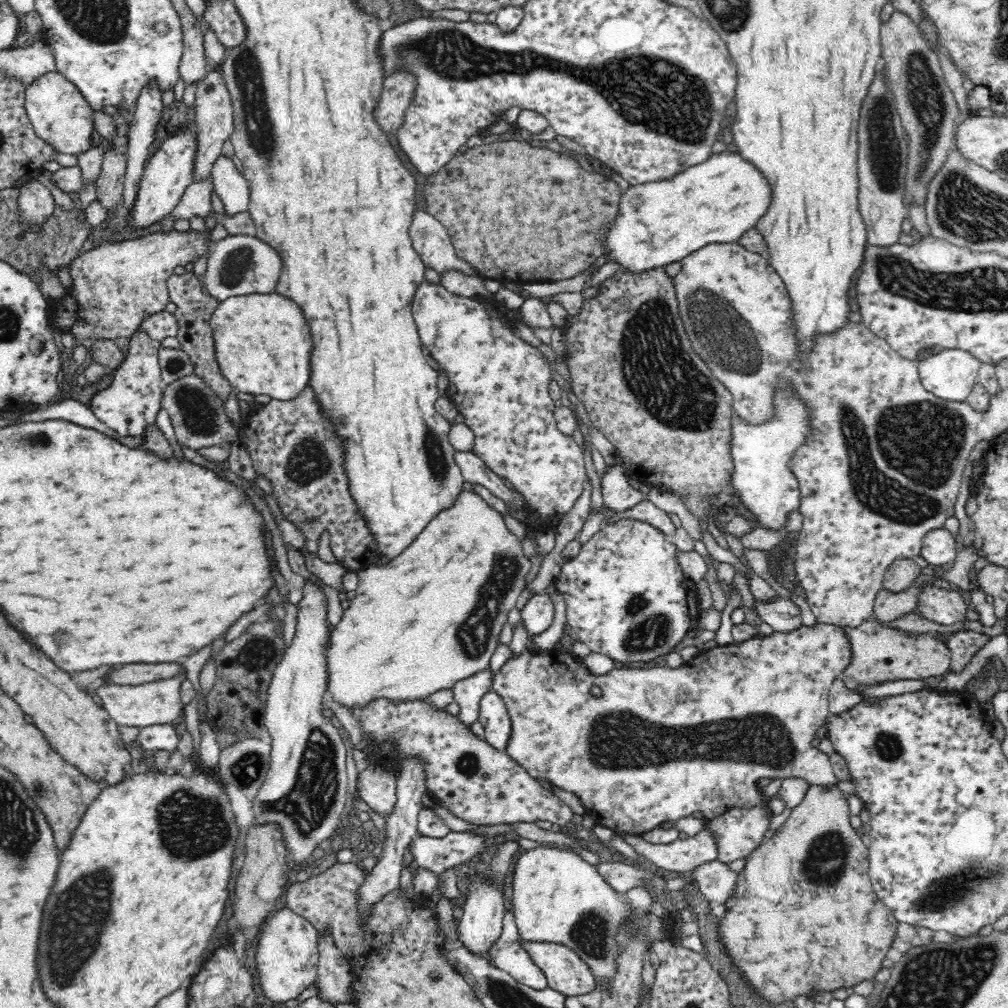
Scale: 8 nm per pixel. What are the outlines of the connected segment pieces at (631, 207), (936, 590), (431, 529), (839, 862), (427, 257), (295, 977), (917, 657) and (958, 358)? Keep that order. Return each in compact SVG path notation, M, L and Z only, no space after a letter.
M722 151L713 154L702 164L688 168L686 172L663 183L630 185L621 194L618 216L607 231L608 259L620 266L643 271L655 266L666 266L681 261L691 252L714 243L738 243L740 236L756 228L772 206L772 185L768 177L752 161L744 159L738 152Z
M940 586L922 590L917 608L924 618L942 626L964 622L968 612L968 604L958 591L946 590Z
M462 489L454 502L450 508L441 510L436 516L433 516L422 532L415 536L414 540L399 555L392 557L386 564L376 566L375 563L356 571L358 584L355 588L355 597L351 600L349 607L344 610L340 622L332 627L330 646L328 646L329 698L340 705L348 708L359 707L376 697L388 697L398 701L424 699L438 690L453 689L454 684L460 683L460 680L471 679L480 672L488 671L492 656L498 648L500 632L504 630L504 626L508 622L508 614L514 610L520 594L524 592L526 578L530 576L530 570L532 570L532 563L530 558L524 554L520 538L514 532L510 532L510 528L506 526L506 518L498 510L489 506L478 493Z
M810 785L805 798L799 806L790 812L786 821L777 828L772 838L766 839L750 855L745 858L745 866L738 874L738 886L734 898L726 902L726 917L721 920L719 936L724 941L726 949L730 951L732 961L746 973L746 979L762 993L762 997L770 999L772 1003L794 1000L797 996L806 995L814 991L833 991L848 988L861 980L873 980L876 972L881 968L881 962L886 957L893 942L898 920L883 904L875 893L868 874L868 846L867 840L850 824L850 804L846 795L836 785Z
M415 210L409 228L412 246L420 254L424 264L438 273L448 269L460 269L474 275L473 268L462 262L451 245L444 225L425 211Z
M290 908L278 910L274 916L267 918L266 925L259 934L257 952L255 954L256 969L264 995L274 1003L284 1003L298 998L310 984L315 984L319 970L319 936L313 924Z
M877 618L858 628L844 627L852 647L852 662L840 677L848 689L858 692L858 686L872 686L893 680L924 680L931 676L948 676L951 658L948 647L937 632L909 633L886 627Z
M945 350L917 366L920 382L930 394L950 402L964 402L977 382L980 363L960 350Z

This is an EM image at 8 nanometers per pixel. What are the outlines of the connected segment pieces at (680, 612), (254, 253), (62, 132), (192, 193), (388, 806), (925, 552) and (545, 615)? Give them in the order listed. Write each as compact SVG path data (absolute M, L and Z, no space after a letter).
M622 518L615 523L603 524L601 529L581 546L581 550L575 558L565 561L560 575L553 582L558 594L562 594L562 598L564 598L568 626L576 632L578 640L582 644L586 644L592 652L612 658L619 666L627 666L632 662L652 662L658 656L664 656L664 654L674 651L674 648L684 640L688 632L697 627L700 611L696 598L696 582L684 575L678 550L673 539L669 539L659 528L643 520Z
M228 235L210 249L203 286L207 293L216 297L219 302L232 296L276 293L282 268L282 257L276 249L272 248L272 245L260 240L257 236Z
M57 70L40 75L27 84L25 93L27 115L36 134L48 141L59 153L78 156L90 148L92 138L97 137L93 127L94 110L82 99L80 92Z
M211 174L203 179L195 180L186 188L186 192L180 198L180 202L176 204L176 208L158 224L160 228L157 232L170 234L170 232L174 232L174 224L178 220L208 216L213 211L212 192L215 192L215 190Z
M368 766L366 772L358 775L358 790L361 798L366 804L385 818L394 813L397 804L397 778L392 773L386 773L381 768L372 768Z
M936 528L924 536L920 556L929 566L944 566L957 556L954 536L944 528Z
M538 594L530 598L521 610L521 620L527 642L534 642L536 636L546 632L554 620L554 604L550 594Z

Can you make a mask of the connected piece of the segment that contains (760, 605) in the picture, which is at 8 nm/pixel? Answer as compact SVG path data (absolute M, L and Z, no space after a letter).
M776 594L771 599L754 599L754 610L774 631L786 632L804 626L800 607Z

